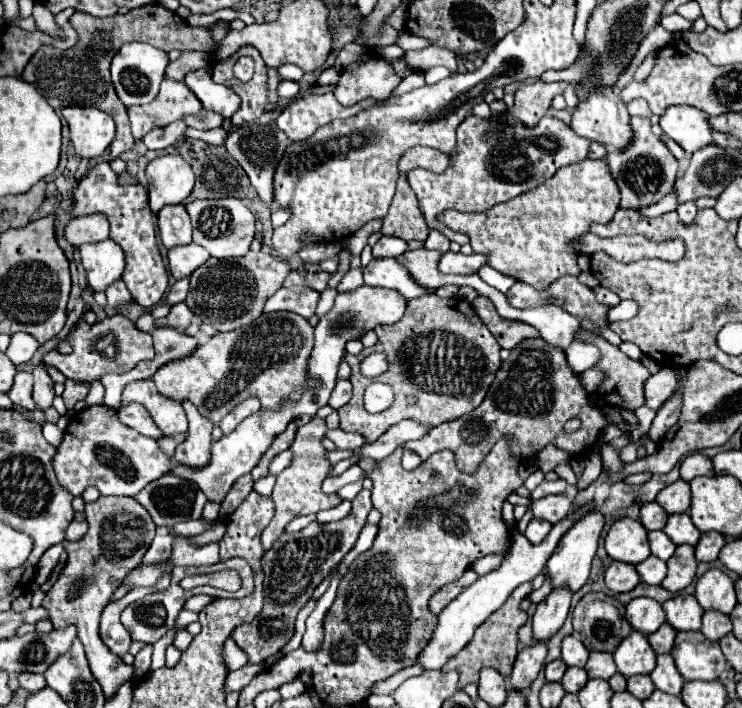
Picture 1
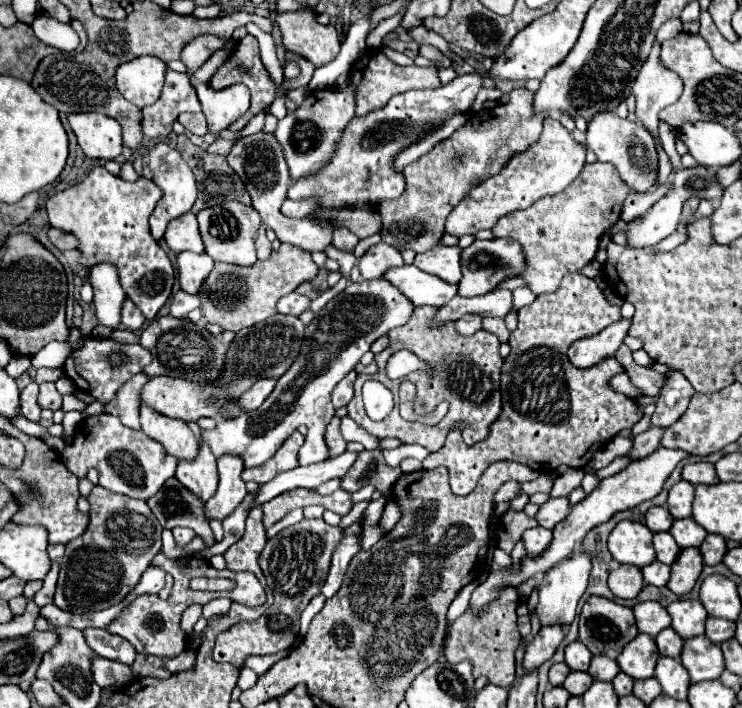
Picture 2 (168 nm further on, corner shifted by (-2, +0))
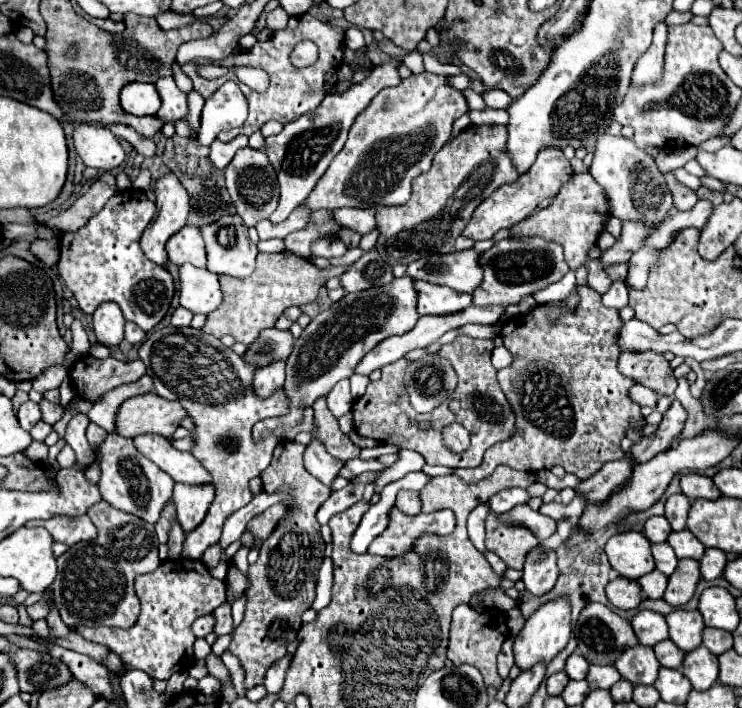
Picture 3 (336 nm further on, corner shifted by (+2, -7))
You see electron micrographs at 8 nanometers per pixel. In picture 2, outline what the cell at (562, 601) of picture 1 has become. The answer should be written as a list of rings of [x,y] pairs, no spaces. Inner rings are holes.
[[[556,626],[540,628],[536,638],[526,646],[526,654],[524,654],[524,662],[522,662],[524,672],[538,670],[546,660],[550,660],[562,640],[564,640],[564,630],[560,626],[558,628]]]

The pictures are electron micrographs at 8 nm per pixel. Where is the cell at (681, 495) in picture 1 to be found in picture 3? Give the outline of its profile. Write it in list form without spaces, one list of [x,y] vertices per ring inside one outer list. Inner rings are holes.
[[[676,493],[666,499],[666,515],[664,517],[670,521],[674,531],[686,529],[688,509],[690,509],[690,499],[684,493]]]

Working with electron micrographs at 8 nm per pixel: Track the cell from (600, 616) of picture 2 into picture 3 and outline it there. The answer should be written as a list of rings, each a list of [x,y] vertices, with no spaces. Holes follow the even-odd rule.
[[[588,603],[582,609],[578,623],[576,623],[576,629],[574,629],[574,635],[576,635],[576,641],[578,641],[578,651],[584,655],[584,659],[588,663],[594,663],[594,665],[614,665],[614,661],[628,647],[638,645],[638,639],[634,635],[630,621],[622,619],[620,615],[616,615],[606,605],[600,605],[600,603]]]

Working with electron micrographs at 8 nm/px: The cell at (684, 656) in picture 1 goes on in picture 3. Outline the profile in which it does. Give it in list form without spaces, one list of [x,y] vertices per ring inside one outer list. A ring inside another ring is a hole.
[[[704,645],[686,653],[682,673],[690,679],[696,691],[706,691],[718,679],[718,657],[712,655]]]

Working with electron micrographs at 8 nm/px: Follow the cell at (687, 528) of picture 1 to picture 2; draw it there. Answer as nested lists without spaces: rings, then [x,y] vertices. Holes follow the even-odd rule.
[[[684,518],[684,520],[676,520],[670,528],[670,534],[674,536],[674,540],[680,544],[680,548],[700,548],[700,544],[706,538],[706,530],[702,526],[698,526],[692,518]]]

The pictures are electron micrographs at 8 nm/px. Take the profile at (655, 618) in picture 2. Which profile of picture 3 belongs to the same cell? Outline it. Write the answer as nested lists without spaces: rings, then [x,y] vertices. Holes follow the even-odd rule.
[[[640,611],[632,619],[634,633],[642,645],[654,647],[654,643],[660,643],[668,637],[668,625],[664,615],[656,611]]]

